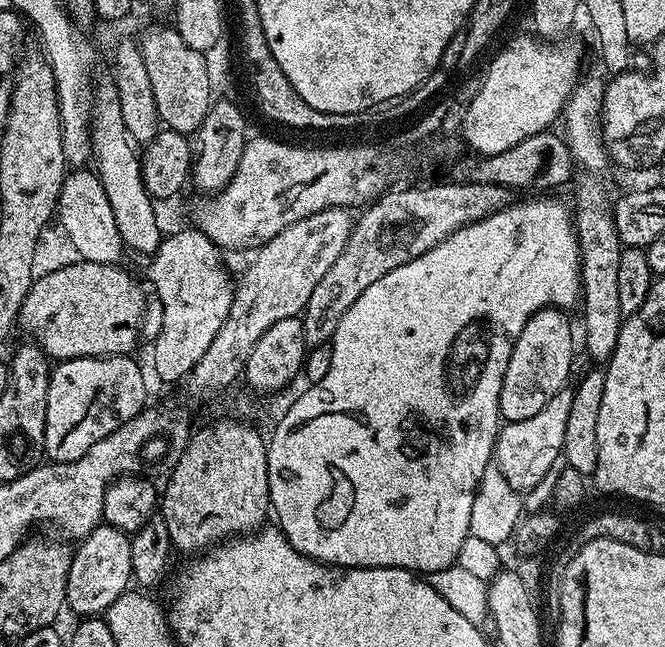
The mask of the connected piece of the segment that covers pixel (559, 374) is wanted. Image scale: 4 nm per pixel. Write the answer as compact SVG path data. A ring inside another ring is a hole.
M543 308L533 314L515 339L500 395L500 414L505 421L534 417L534 414L544 410L550 398L569 383L568 375L572 372L572 328L564 316L567 315L559 308Z

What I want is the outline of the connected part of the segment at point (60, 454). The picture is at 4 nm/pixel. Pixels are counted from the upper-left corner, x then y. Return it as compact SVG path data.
M131 355L76 357L73 360L59 361L51 369L44 435L44 455L51 463L65 464L82 458L82 454L86 454L86 450L90 450L94 442L102 442L106 434L114 434L118 426L130 422L130 418L145 411L144 399L148 396L148 388L144 385L144 372L132 360Z

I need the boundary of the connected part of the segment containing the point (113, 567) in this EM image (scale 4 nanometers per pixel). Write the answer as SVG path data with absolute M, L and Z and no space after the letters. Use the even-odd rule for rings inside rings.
M103 522L97 524L90 535L83 537L75 546L69 562L69 578L66 582L67 607L77 612L80 618L96 618L107 612L108 607L133 583L130 566L129 533Z

